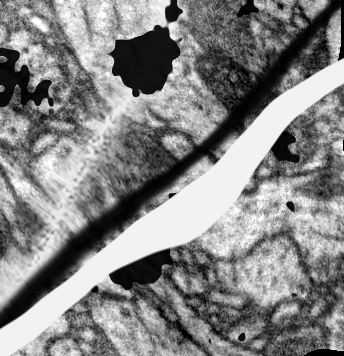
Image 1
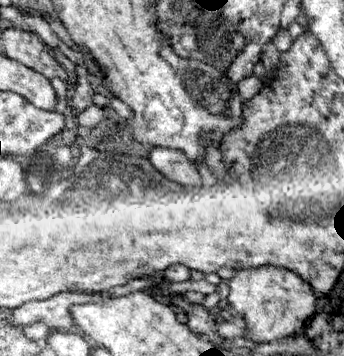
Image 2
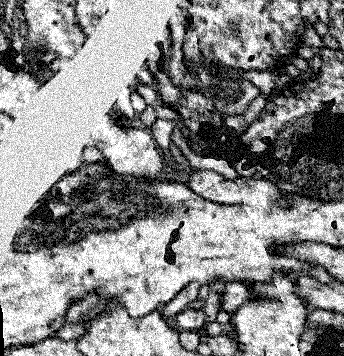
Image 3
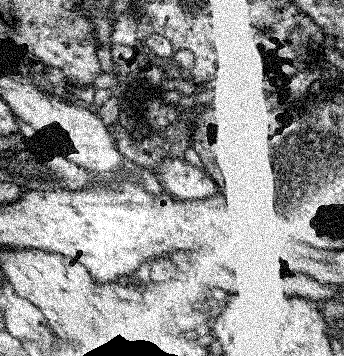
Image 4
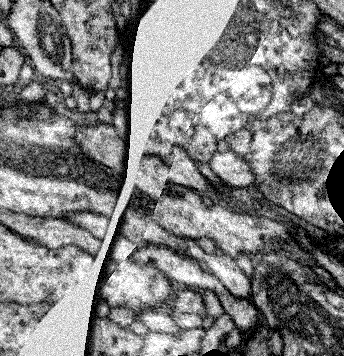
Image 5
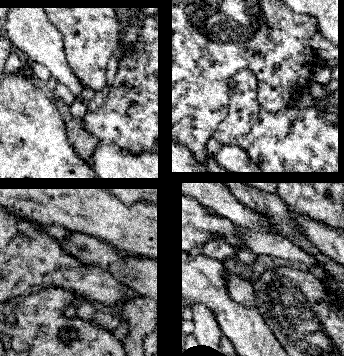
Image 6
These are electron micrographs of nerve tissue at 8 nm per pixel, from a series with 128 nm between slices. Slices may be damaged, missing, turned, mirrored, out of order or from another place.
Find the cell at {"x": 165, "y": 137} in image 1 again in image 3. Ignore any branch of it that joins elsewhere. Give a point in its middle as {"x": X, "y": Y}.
{"x": 211, "y": 186}

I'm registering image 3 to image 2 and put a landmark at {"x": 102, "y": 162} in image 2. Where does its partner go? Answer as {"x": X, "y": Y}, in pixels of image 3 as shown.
{"x": 136, "y": 180}

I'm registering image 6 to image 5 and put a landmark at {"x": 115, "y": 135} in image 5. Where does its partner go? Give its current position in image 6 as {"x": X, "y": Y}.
{"x": 106, "y": 135}

